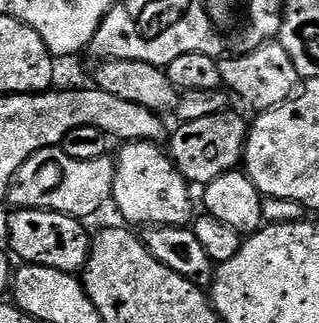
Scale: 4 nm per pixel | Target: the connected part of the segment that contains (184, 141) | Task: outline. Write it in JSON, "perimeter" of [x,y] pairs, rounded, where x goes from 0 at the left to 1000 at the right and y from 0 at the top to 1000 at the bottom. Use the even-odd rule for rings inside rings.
{"perimeter":[[[734,337],[677,350],[668,362],[636,362],[627,375],[558,381],[549,396],[527,430],[527,446],[533,443],[527,477],[586,567],[599,573],[661,567],[677,560],[677,548],[737,526],[762,502],[777,381],[774,372],[759,372]]]}

